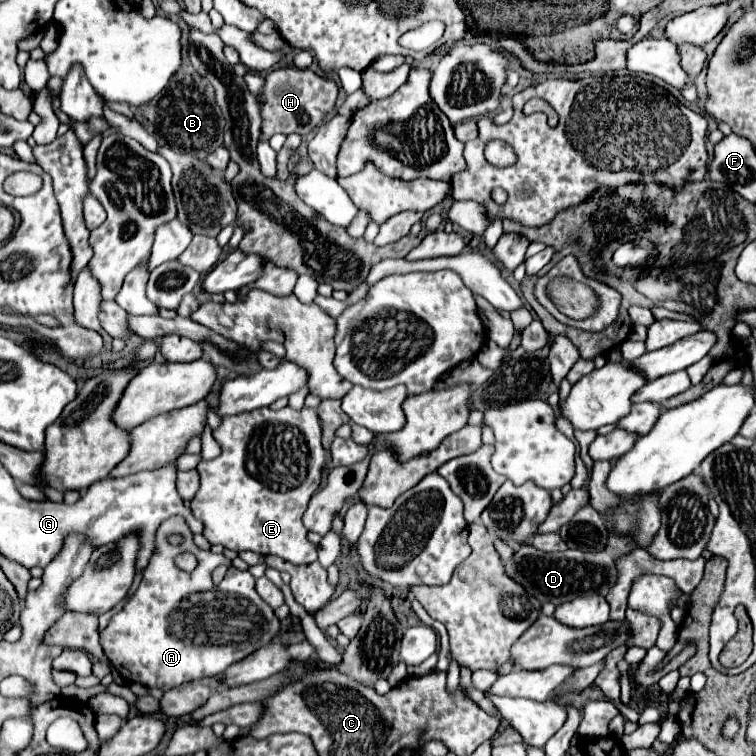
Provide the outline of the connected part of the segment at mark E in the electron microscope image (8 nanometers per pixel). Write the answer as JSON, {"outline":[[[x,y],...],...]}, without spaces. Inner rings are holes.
{"outline":[[[285,406],[281,410],[253,410],[251,414],[237,414],[223,418],[221,426],[213,432],[213,438],[221,446],[221,454],[213,460],[199,462],[197,470],[201,474],[201,486],[191,500],[191,510],[205,526],[203,536],[211,544],[223,544],[229,550],[241,552],[251,550],[257,554],[281,556],[291,564],[311,564],[317,560],[317,546],[307,540],[307,530],[301,522],[307,510],[309,498],[319,488],[325,450],[321,446],[321,426],[319,416],[313,408],[293,410]]]}

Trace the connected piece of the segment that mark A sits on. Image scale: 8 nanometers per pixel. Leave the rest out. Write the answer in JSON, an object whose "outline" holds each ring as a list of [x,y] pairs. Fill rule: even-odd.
{"outline":[[[171,516],[157,528],[155,552],[143,570],[135,596],[101,632],[101,646],[107,660],[127,682],[171,690],[183,682],[219,676],[227,666],[267,646],[279,634],[281,622],[273,608],[255,592],[255,578],[249,572],[229,564],[223,582],[213,584],[211,572],[225,562],[227,558],[223,554],[195,546],[193,532],[181,516]],[[171,532],[183,534],[185,540],[181,546],[167,542]],[[179,552],[193,552],[199,566],[193,572],[183,572],[175,564]]]}

